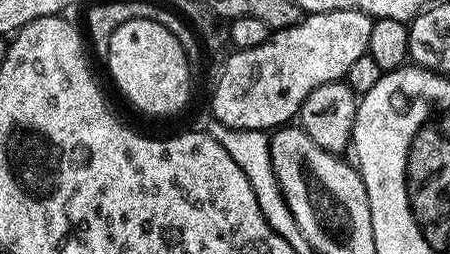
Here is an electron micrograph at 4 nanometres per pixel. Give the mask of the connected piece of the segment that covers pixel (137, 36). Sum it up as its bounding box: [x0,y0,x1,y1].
[107,20,191,116]

